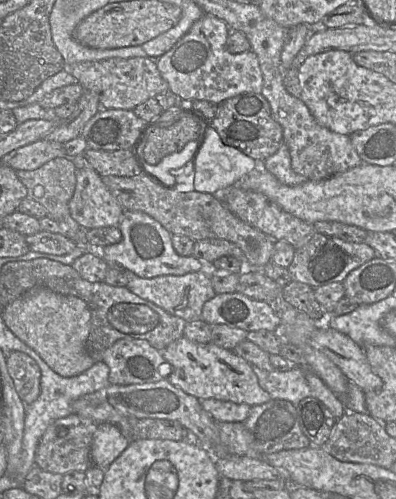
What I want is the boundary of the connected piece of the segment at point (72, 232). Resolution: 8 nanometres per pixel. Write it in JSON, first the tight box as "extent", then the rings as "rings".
{"extent":[16,157,89,246],"rings":[[[58,157],[48,161],[35,170],[18,170],[16,174],[27,189],[26,197],[33,199],[45,208],[47,217],[60,224],[63,235],[73,240],[77,246],[89,246],[86,238],[86,230],[89,229],[83,229],[72,218],[69,210],[69,202],[76,186],[76,166],[71,158]]]}

